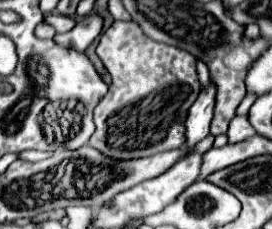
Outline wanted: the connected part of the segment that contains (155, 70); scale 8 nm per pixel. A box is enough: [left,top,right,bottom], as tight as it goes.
[88,21,200,161]

